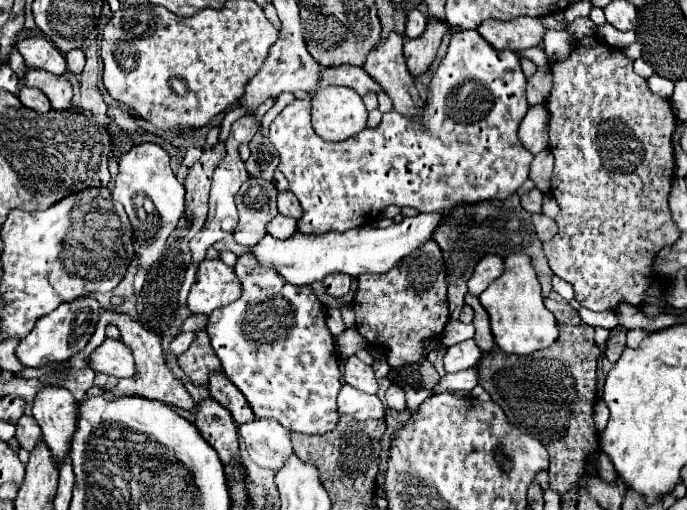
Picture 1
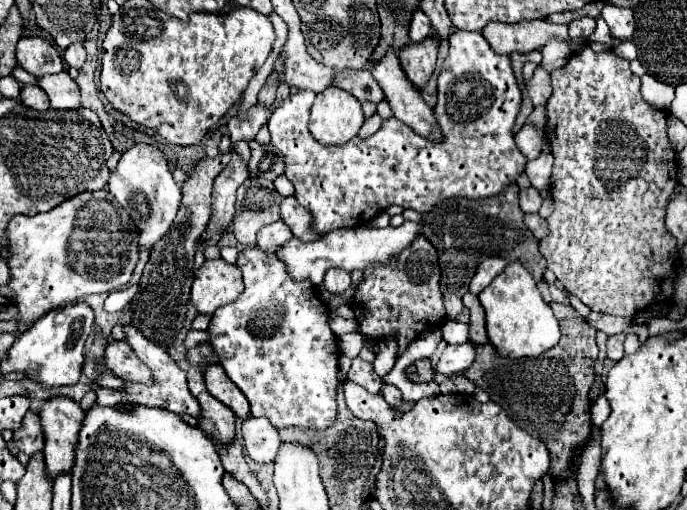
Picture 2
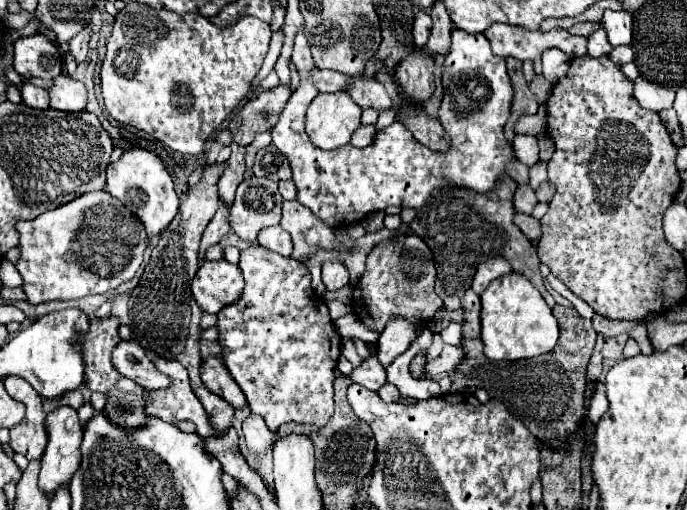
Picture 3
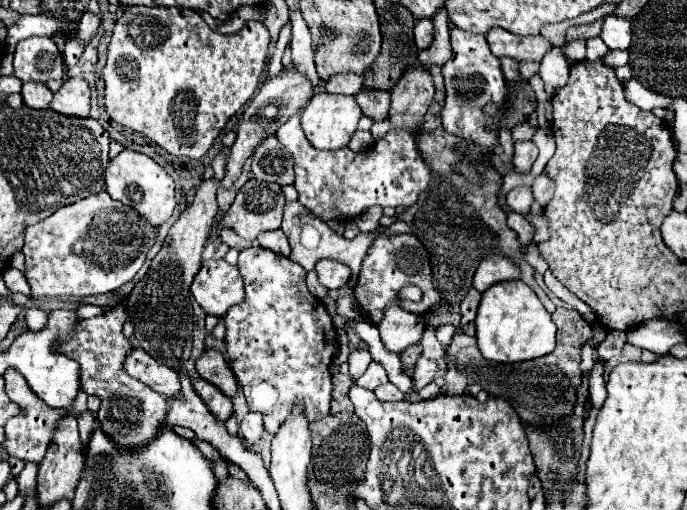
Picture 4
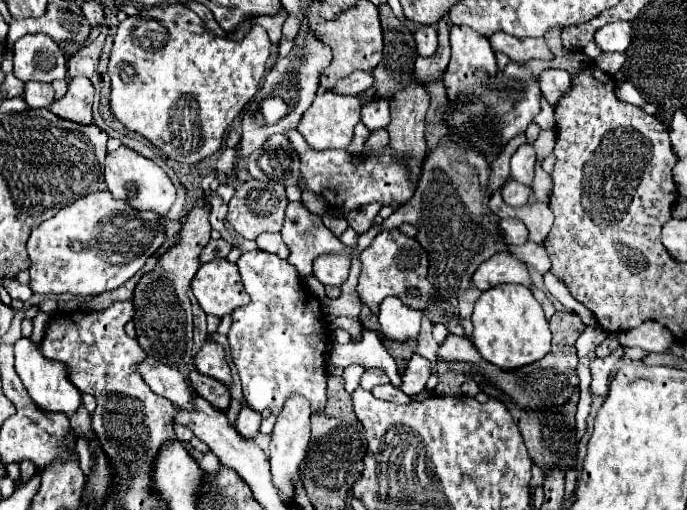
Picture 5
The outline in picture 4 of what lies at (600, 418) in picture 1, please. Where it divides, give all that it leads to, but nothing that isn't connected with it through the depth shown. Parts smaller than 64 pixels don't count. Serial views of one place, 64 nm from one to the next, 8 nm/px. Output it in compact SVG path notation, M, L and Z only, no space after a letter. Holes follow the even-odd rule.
M600 360L592 370L590 370L590 396L592 396L592 406L600 408L606 400L606 380L604 380L604 372L606 372L606 362Z

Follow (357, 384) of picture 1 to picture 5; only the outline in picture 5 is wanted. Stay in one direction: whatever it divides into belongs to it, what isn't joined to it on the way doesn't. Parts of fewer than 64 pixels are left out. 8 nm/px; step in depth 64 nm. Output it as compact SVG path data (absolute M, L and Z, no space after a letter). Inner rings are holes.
M366 370L366 372L362 374L360 386L362 386L364 390L372 390L374 386L378 386L378 384L388 384L388 382L390 382L390 378L386 376L384 370Z

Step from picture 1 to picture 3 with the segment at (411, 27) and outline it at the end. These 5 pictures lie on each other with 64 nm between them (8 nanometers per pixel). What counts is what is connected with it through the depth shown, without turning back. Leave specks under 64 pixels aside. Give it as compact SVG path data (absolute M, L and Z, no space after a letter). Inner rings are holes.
M418 12L418 14L416 14L416 20L414 20L414 28L412 28L414 42L416 42L418 48L422 48L422 46L428 42L430 28L432 28L432 18L430 18L430 14L428 14L428 12Z

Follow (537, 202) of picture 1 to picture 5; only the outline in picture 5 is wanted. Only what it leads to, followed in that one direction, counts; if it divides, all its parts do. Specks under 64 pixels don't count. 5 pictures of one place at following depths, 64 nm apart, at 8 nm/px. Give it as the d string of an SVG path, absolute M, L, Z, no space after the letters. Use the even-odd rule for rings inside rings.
M508 180L502 186L502 198L508 206L524 206L530 200L530 194L532 194L530 188L524 188L522 184L516 184L514 180Z

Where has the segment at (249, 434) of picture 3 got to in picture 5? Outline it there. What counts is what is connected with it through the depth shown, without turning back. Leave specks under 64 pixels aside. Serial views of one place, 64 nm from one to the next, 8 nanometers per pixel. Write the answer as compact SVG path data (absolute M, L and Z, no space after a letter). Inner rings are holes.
M244 406L244 408L238 412L238 418L236 418L234 428L236 428L236 432L238 432L238 434L242 434L244 438L252 440L252 438L258 434L260 420L262 420L262 416L260 416L258 412L254 412L252 408Z

